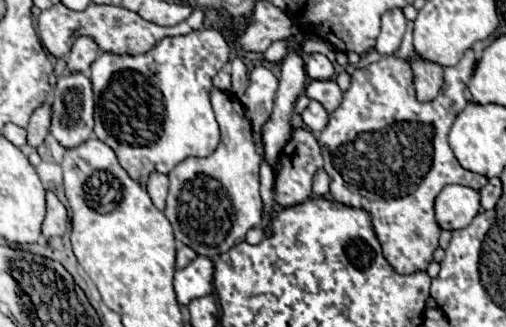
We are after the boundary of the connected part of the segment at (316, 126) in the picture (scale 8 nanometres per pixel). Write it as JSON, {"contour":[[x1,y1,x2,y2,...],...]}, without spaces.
{"contour":[[310,100,308,108,302,112,302,118,304,118,306,128,312,130,312,132,320,132,328,124,328,112,316,100]]}

